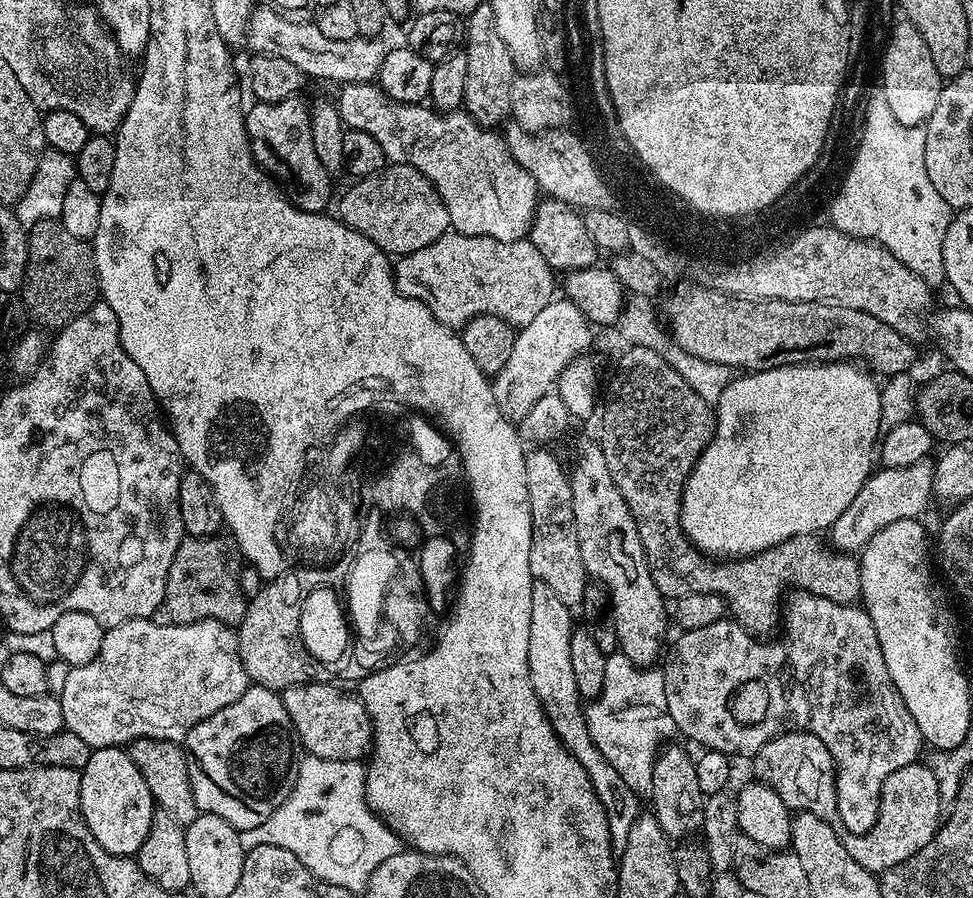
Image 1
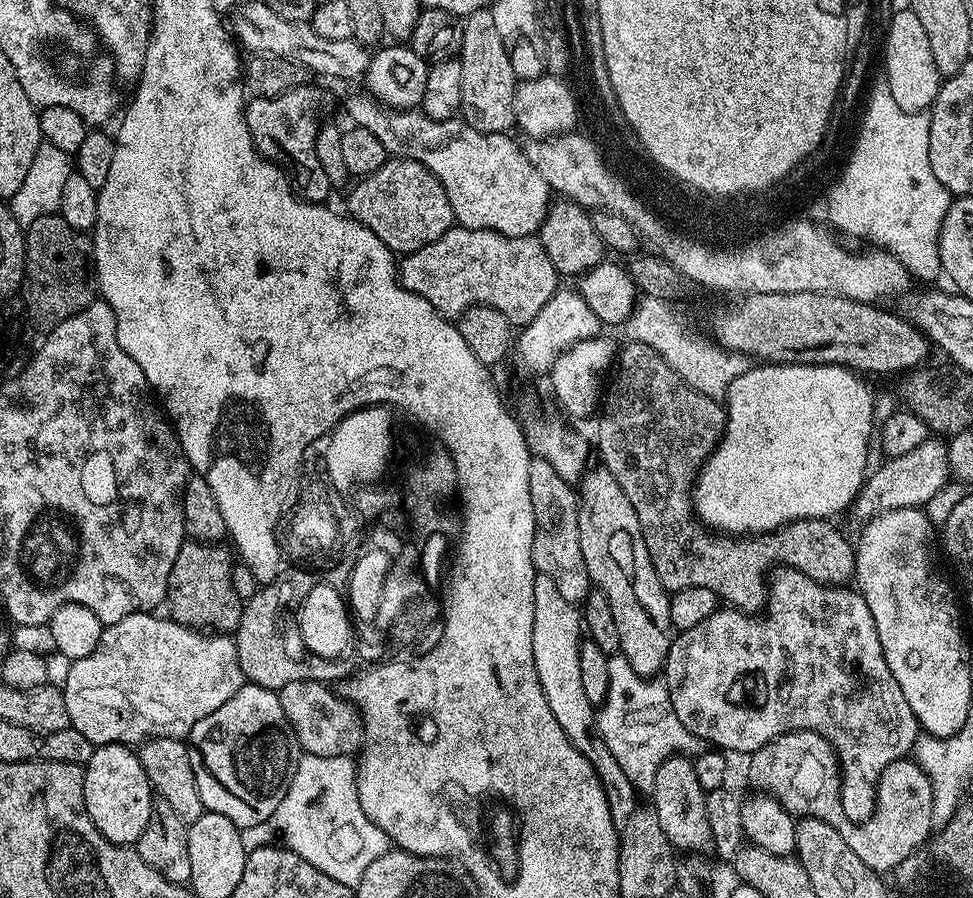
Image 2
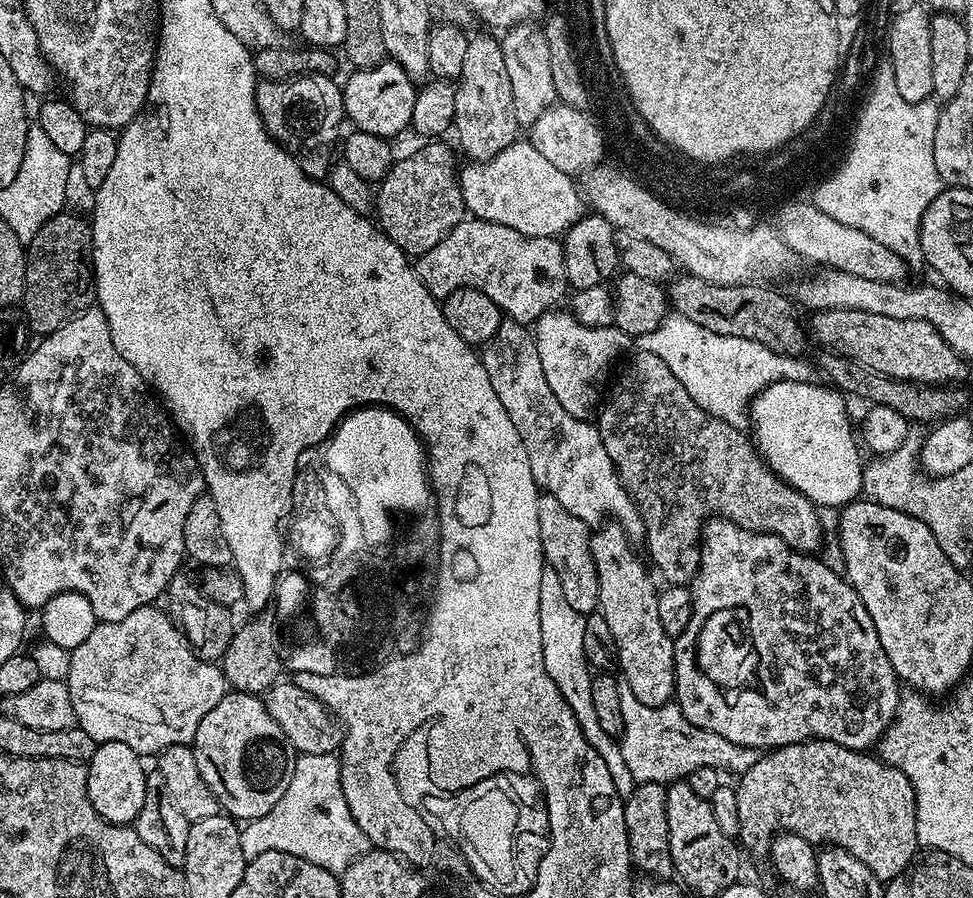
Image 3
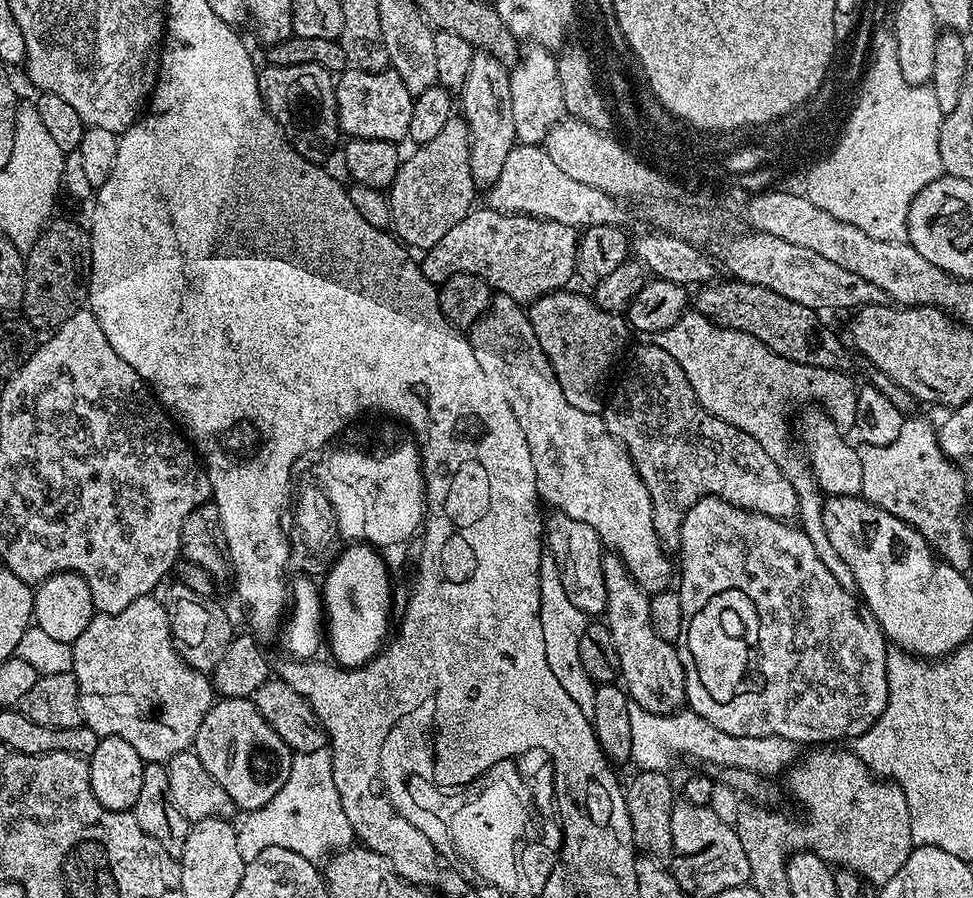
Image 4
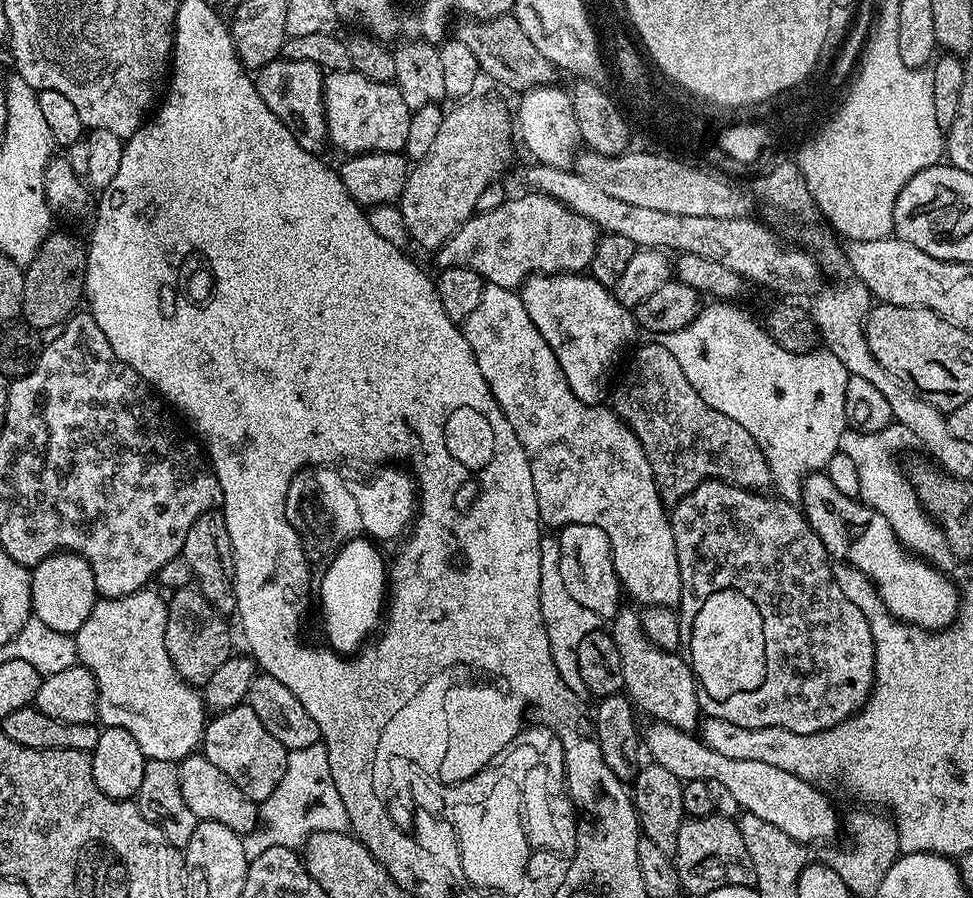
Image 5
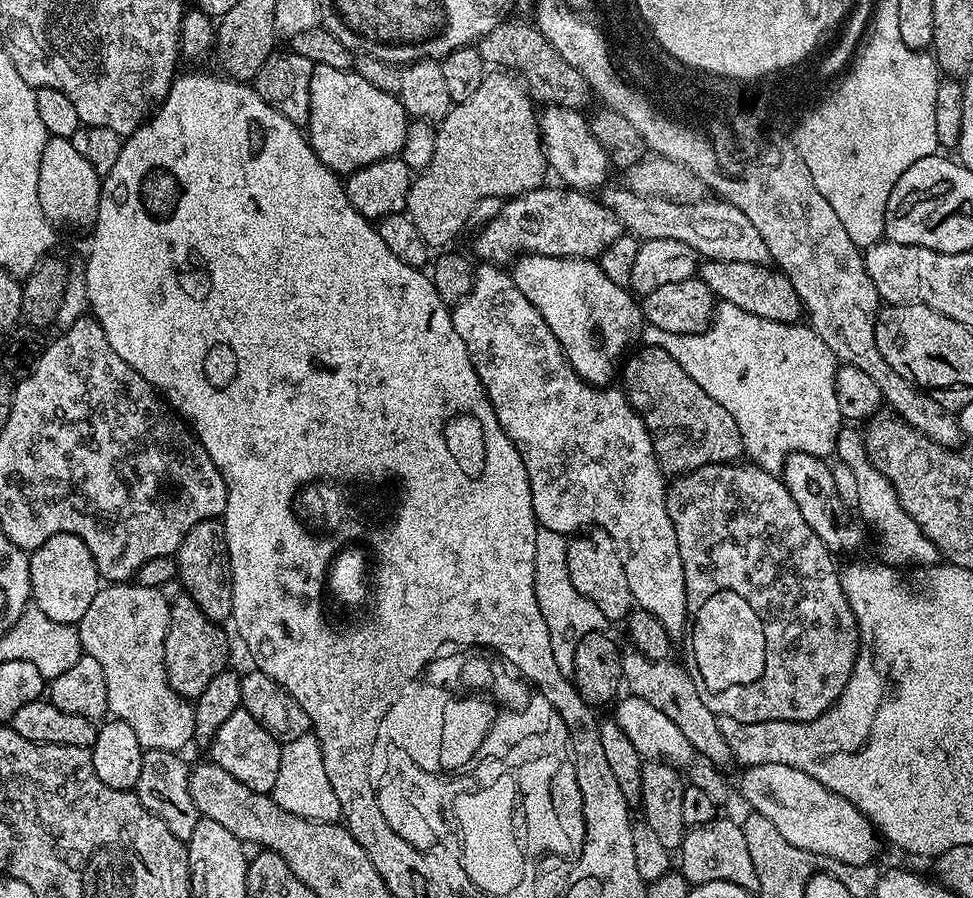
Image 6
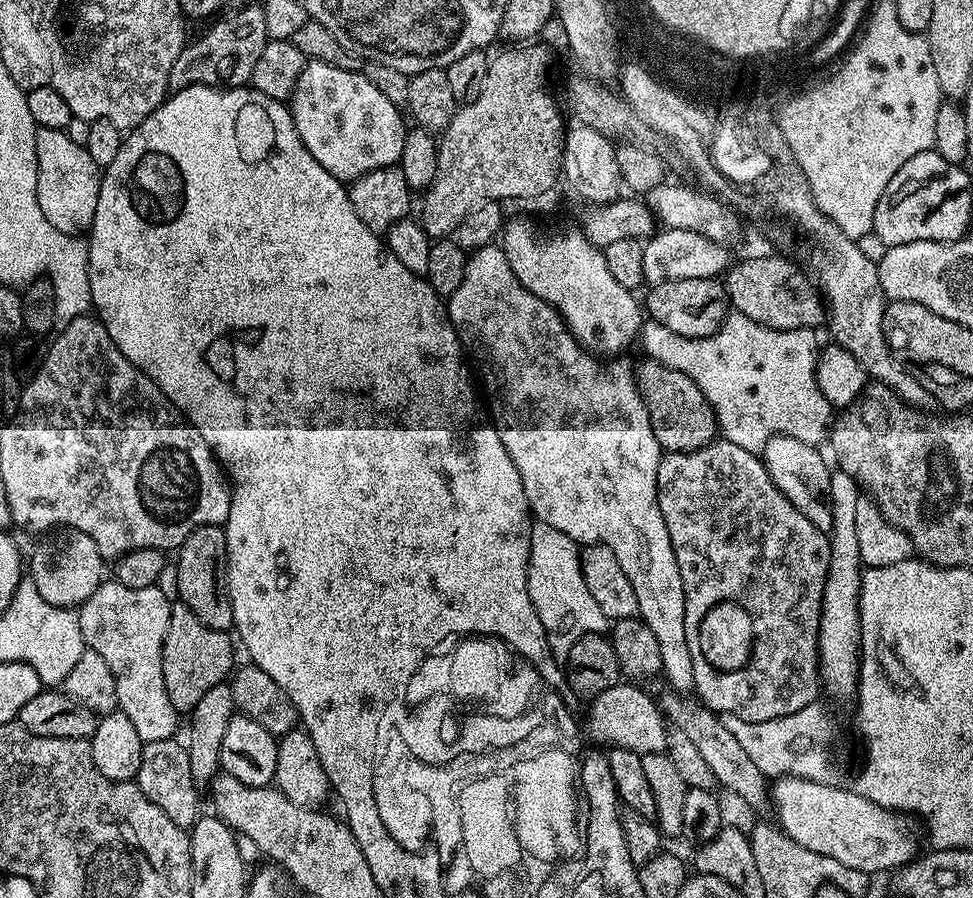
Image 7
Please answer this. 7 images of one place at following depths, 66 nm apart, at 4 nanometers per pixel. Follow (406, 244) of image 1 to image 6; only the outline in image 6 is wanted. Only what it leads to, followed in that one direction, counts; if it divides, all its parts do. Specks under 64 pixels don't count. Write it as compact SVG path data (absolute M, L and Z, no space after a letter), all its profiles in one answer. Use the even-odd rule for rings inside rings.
M492 70L466 102L453 104L446 118L439 121L434 158L413 179L406 209L406 215L418 226L418 234L422 234L429 249L447 249L478 202L521 196L545 183L548 160L540 138L538 112L532 107L531 95L515 75Z

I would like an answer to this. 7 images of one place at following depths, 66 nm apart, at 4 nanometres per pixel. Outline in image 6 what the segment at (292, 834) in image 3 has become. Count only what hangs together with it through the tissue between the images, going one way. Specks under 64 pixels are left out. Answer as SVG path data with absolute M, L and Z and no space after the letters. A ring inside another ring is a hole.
M315 734L294 738L281 747L278 779L275 780L270 795L275 804L282 806L282 810L298 818L327 824L341 819L342 810L338 806L334 789L330 786L330 778L326 775L326 765L322 763L322 746Z

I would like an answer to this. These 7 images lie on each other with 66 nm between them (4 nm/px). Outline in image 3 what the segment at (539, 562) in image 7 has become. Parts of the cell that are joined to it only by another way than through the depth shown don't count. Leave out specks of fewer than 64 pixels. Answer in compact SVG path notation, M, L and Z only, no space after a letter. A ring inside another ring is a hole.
M545 566L542 570L542 587L538 593L538 618L542 622L542 662L546 662L546 674L554 678L554 686L558 686L562 698L566 698L566 706L570 706L574 718L578 720L586 742L594 746L594 750L598 751L599 757L606 763L615 789L623 798L633 792L636 783L626 765L626 758L622 755L619 739L613 733L602 730L598 714L594 710L594 697L590 691L594 672L583 652L585 617L585 613L573 610L570 602L566 602L558 574Z

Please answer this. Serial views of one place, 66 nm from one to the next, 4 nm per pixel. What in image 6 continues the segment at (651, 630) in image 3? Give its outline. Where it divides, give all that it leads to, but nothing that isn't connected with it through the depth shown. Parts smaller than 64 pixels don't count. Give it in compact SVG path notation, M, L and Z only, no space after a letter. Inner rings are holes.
M625 651L621 666L624 671L623 683L626 688L628 686L627 691L642 698L642 702L650 702L654 710L662 710L662 714L666 714L666 718L670 718L670 722L674 722L674 726L682 730L686 742L690 742L697 757L713 766L733 763L730 746L726 746L726 738L722 738L722 732L718 730L718 717L709 710L706 702L702 702L696 683L692 681L691 671L680 664L672 663L671 659L651 660L638 651Z

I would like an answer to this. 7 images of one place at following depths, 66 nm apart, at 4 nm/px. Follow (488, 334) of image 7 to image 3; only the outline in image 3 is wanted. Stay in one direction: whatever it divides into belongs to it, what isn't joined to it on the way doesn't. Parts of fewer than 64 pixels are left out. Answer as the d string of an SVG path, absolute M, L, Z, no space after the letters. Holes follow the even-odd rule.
M501 319L494 338L483 345L482 359L486 374L490 374L490 386L494 386L498 398L502 398L502 406L506 406L510 422L514 422L514 430L518 430L522 446L526 446L526 458L530 458L530 470L536 479L537 489L558 498L558 502L562 502L562 506L566 506L574 518L582 518L589 526L599 525L605 518L611 518L622 526L629 540L643 541L644 523L640 511L617 476L610 454L606 454L602 446L599 427L592 420L579 420L574 418L574 414L566 414L566 410L562 410L562 402L554 398L554 390L550 390L546 374L542 374L542 358L538 358L535 335L517 320Z

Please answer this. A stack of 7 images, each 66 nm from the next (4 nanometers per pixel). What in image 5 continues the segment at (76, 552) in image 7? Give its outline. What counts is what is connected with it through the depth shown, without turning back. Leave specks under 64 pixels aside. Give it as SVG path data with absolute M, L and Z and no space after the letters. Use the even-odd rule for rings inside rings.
M56 552L31 569L31 606L33 617L48 629L75 635L90 616L100 595L94 572L84 556L74 552Z

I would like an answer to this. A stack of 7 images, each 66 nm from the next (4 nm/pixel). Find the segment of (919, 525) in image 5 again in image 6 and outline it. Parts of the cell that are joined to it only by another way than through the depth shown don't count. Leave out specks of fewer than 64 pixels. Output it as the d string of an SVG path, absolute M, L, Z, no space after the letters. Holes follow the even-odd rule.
M841 427L836 439L834 456L839 463L850 466L850 470L854 470L854 479L858 486L858 502L854 508L855 511L860 511L859 519L871 531L873 528L877 538L880 539L879 559L897 570L905 570L904 568L927 570L941 563L942 557L938 546L934 546L934 542L930 542L930 538L926 538L926 534L920 532L920 527L906 514L906 510L902 510L896 491L868 459L865 437L860 437L852 428L855 427Z

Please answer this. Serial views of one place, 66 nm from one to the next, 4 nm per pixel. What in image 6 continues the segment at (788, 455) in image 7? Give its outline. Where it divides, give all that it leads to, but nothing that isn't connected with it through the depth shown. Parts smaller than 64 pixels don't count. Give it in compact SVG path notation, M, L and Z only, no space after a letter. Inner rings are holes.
M795 452L786 458L782 479L784 485L790 490L790 498L794 498L794 503L798 506L802 518L806 518L810 530L814 530L814 534L818 534L818 538L822 538L824 545L833 554L852 552L863 542L866 528L860 522L840 524L844 520L846 506L838 494L838 486L834 486L832 468L824 464L827 463L821 457Z

